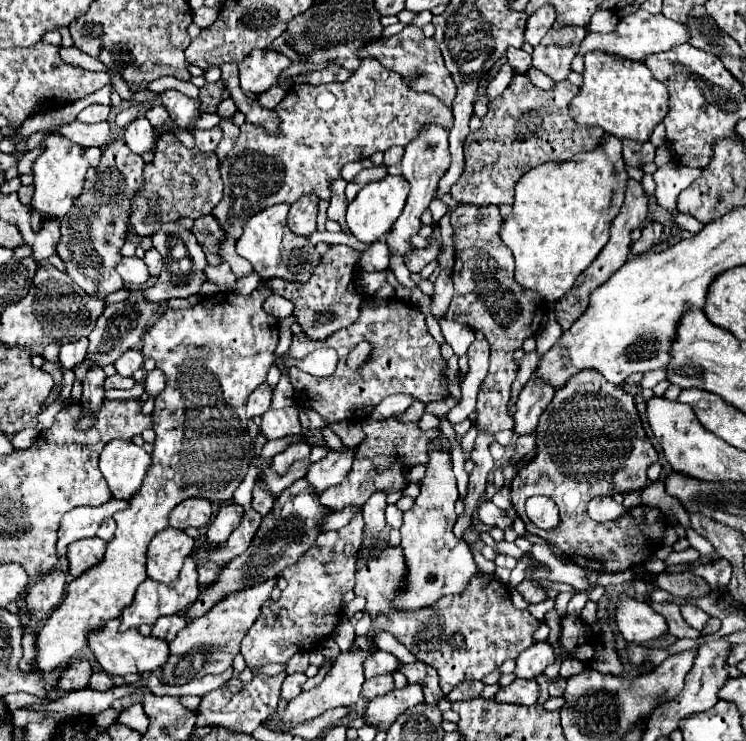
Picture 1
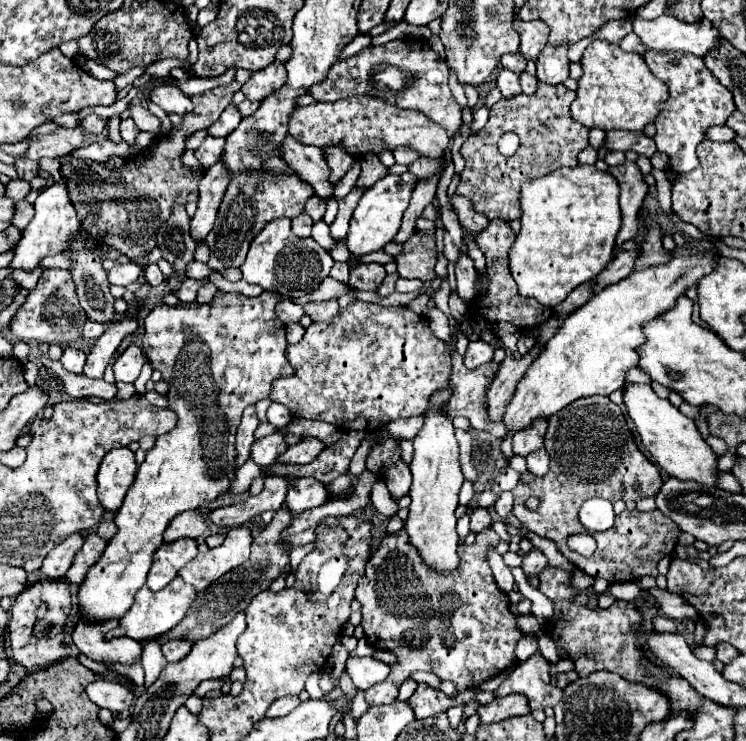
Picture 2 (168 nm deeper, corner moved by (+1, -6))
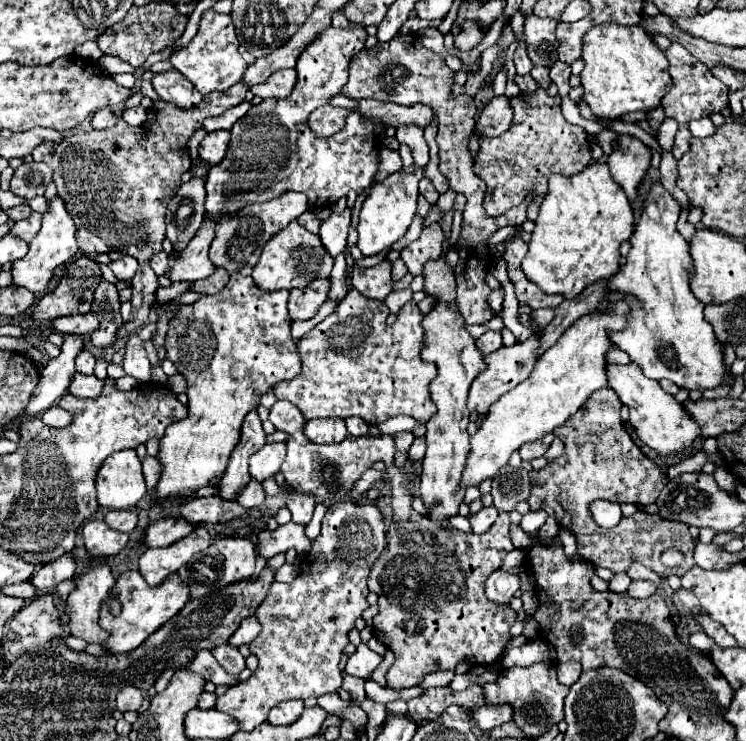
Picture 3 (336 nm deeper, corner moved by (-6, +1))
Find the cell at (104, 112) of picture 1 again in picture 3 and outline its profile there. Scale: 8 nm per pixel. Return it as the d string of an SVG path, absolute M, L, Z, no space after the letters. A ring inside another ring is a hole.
M99 109L99 113L95 113L93 119L91 119L93 129L109 129L115 123L117 123L117 117L115 117L115 113L111 109Z

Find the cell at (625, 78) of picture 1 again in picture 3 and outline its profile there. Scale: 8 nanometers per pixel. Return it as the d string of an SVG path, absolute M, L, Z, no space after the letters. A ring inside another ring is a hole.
M599 25L587 31L581 59L585 61L585 69L581 71L581 85L585 89L583 99L595 117L617 119L623 113L647 113L661 103L661 97L671 85L671 77L665 71L669 65L667 57L641 25L627 29L619 25Z

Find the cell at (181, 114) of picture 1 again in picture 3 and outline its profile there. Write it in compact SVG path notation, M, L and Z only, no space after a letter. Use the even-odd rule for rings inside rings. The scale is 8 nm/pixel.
M175 69L157 73L151 79L151 83L161 101L173 103L181 109L191 109L191 107L199 105L199 101L203 99L203 95L195 89L195 85L191 85L191 81L187 81L187 77L183 77Z

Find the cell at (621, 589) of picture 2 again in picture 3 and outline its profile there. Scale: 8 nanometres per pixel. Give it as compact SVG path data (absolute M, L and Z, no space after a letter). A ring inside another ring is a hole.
M633 581L627 593L635 599L645 599L645 597L651 597L655 591L657 591L657 585L653 585L651 581Z

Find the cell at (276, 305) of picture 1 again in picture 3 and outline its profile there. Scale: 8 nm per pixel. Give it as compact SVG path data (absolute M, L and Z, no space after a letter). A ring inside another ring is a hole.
M315 279L307 289L293 289L289 297L289 315L293 321L297 319L313 319L319 307L327 301L329 295L329 279Z

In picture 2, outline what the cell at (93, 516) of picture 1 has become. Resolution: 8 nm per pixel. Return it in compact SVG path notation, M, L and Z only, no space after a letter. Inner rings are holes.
M76 532L72 536L68 536L68 540L64 540L62 544L58 544L46 558L42 564L42 574L46 578L58 580L66 574L66 570L72 566L72 558L74 554L80 550L80 546L84 544L84 532Z

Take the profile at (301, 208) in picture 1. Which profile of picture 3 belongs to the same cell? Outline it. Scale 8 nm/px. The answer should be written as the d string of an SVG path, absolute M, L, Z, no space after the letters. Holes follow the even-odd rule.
M305 211L303 215L297 217L297 221L299 221L299 225L303 225L307 231L311 231L311 233L319 233L319 225L321 225L321 221L317 219L317 215L315 215L313 211Z

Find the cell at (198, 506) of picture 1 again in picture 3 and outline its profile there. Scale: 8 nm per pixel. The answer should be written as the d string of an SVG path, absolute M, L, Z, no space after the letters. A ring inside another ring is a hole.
M165 517L165 519L149 523L141 541L145 547L167 547L187 537L191 531L193 531L191 523L177 517Z

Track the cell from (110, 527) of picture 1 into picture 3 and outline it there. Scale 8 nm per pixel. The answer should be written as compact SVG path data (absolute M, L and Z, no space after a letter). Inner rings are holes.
M107 511L103 519L111 529L125 533L131 533L137 527L137 513L133 511Z

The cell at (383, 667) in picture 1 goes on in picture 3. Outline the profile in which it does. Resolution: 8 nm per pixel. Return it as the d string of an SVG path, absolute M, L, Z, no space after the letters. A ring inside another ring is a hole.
M361 643L361 645L357 647L357 651L349 657L347 667L345 667L345 673L347 673L347 675L353 675L353 677L367 679L367 677L379 667L381 661L383 661L381 655L373 653L365 643Z

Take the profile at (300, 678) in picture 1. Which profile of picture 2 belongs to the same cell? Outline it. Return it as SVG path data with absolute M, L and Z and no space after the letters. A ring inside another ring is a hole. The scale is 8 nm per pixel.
M284 696L284 698L276 700L276 702L274 702L274 704L268 708L266 716L268 716L268 718L284 716L284 714L292 712L292 710L294 710L298 704L300 704L300 698L298 698L298 696Z

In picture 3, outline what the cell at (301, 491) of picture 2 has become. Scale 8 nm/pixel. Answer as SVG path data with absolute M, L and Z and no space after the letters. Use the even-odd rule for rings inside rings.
M281 473L275 475L275 481L281 485L283 489L283 495L287 499L287 509L291 511L293 515L293 523L299 523L299 525L307 525L313 517L313 509L315 509L315 499L311 495L305 495L305 493L297 493L297 491L287 491L285 487L285 479Z

